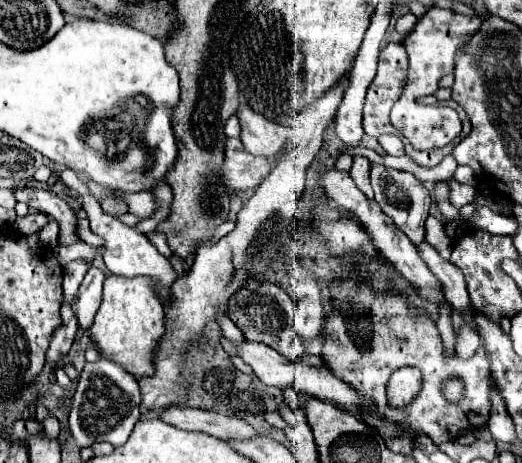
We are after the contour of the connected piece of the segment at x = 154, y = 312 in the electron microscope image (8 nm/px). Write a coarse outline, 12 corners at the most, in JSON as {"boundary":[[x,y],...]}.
{"boundary":[[150,278],[104,280],[100,356],[152,374],[164,306]]}

